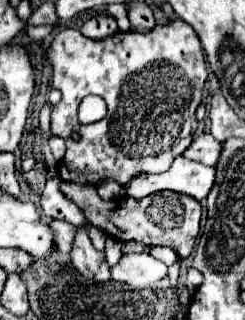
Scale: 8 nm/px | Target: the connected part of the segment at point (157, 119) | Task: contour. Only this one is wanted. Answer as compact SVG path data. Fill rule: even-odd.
M173 19L165 25L157 25L145 35L129 31L105 37L101 41L87 39L85 35L81 35L81 31L65 27L55 35L49 47L49 61L53 65L53 87L59 89L63 95L61 101L53 105L51 113L51 133L67 141L67 153L57 165L57 173L63 181L73 181L79 185L99 185L105 179L113 179L119 185L125 185L131 177L137 177L137 173L165 173L165 169L169 169L169 165L173 163L173 157L183 155L183 151L191 145L197 129L195 109L203 101L203 87L207 81L207 63L197 33L185 21ZM87 95L103 97L103 101L107 103L107 115L97 123L79 125L77 109L81 99ZM127 99L153 99L155 105L151 107L151 113L147 113L147 107L139 107L135 109L135 115L127 115ZM73 131L79 131L79 141L71 139Z

